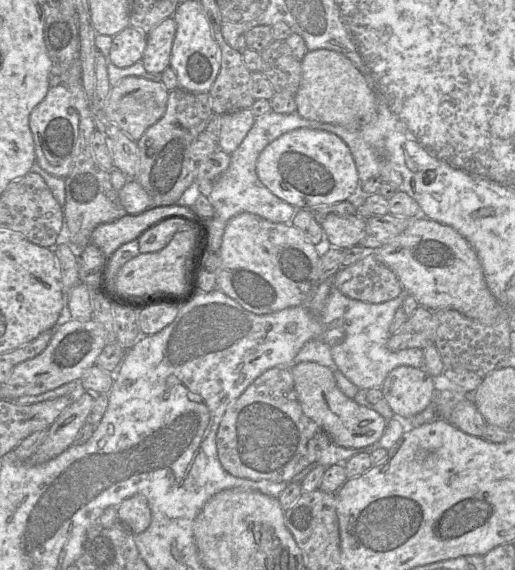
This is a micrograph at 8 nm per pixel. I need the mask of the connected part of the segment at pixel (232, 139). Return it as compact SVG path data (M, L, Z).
M250 108L220 114L220 131L217 139L220 150L231 154L251 129L255 116Z

